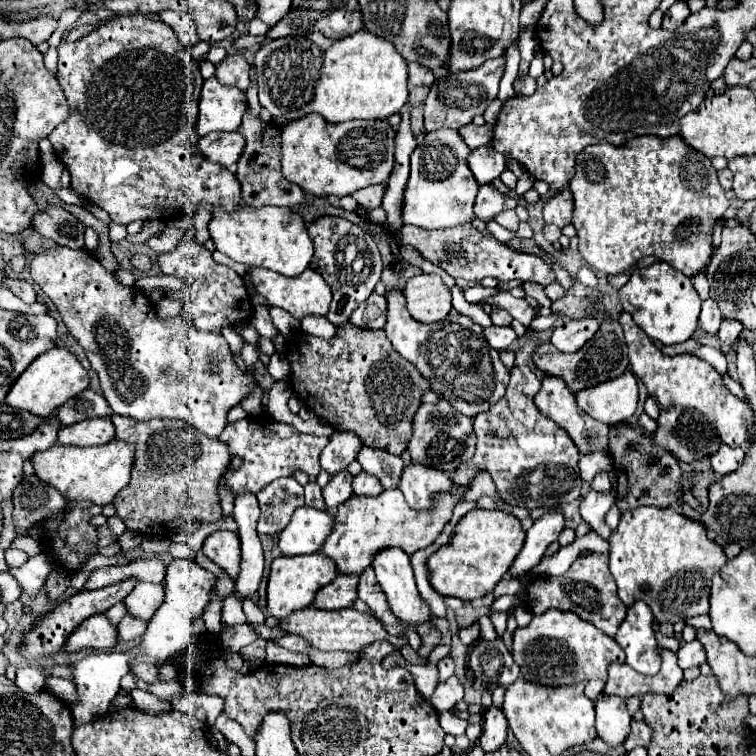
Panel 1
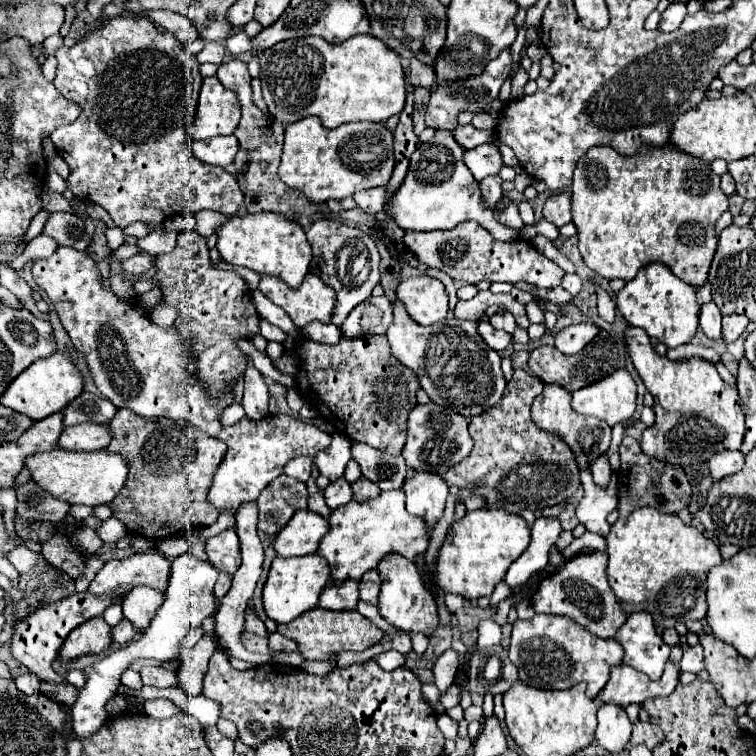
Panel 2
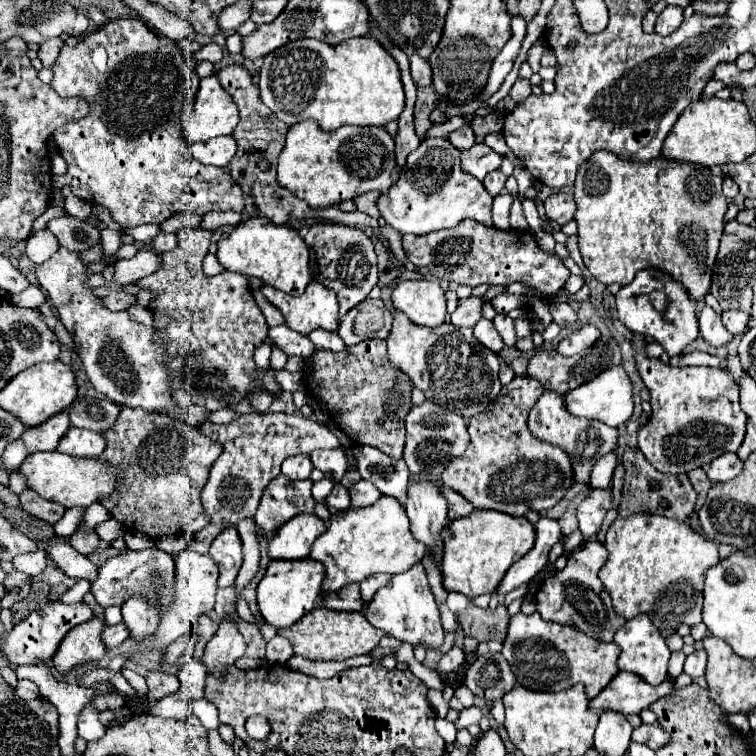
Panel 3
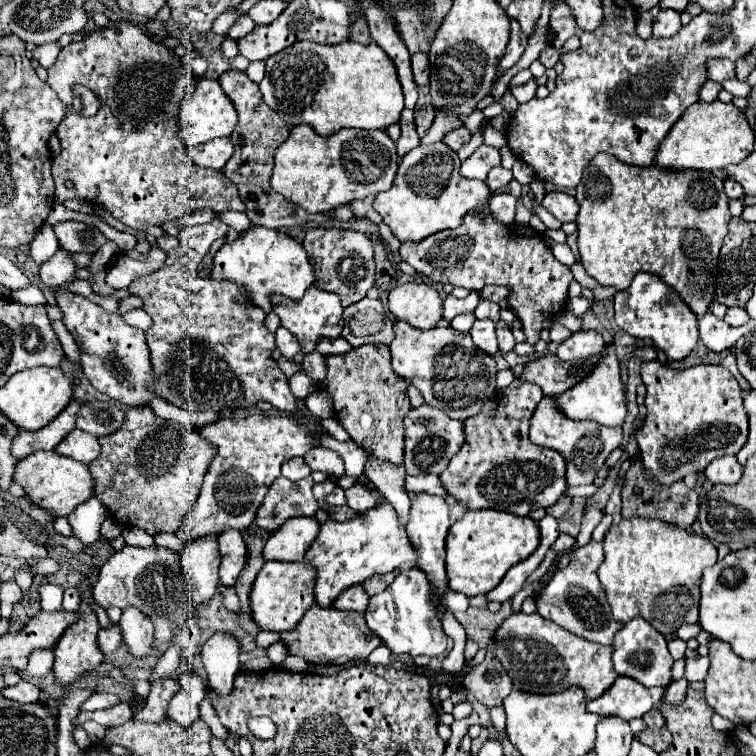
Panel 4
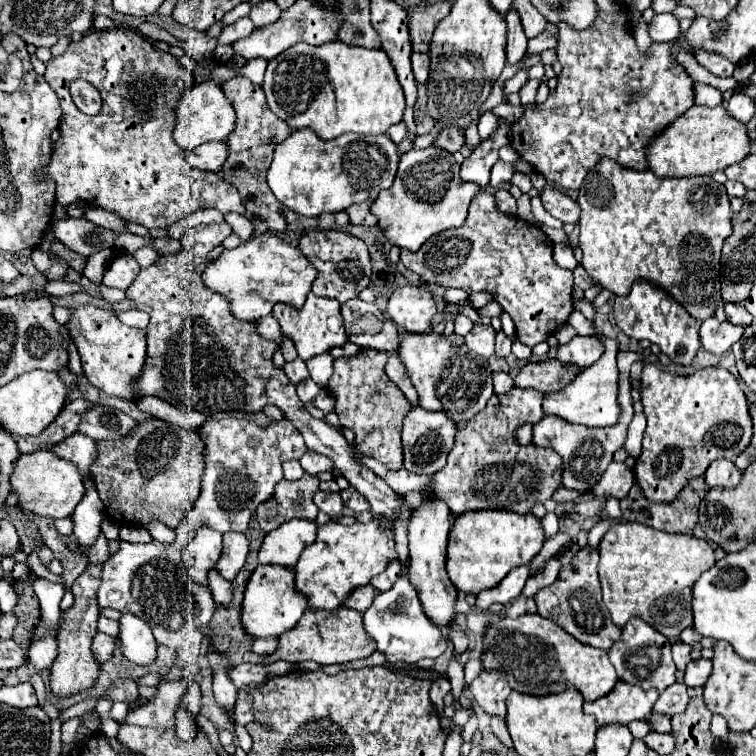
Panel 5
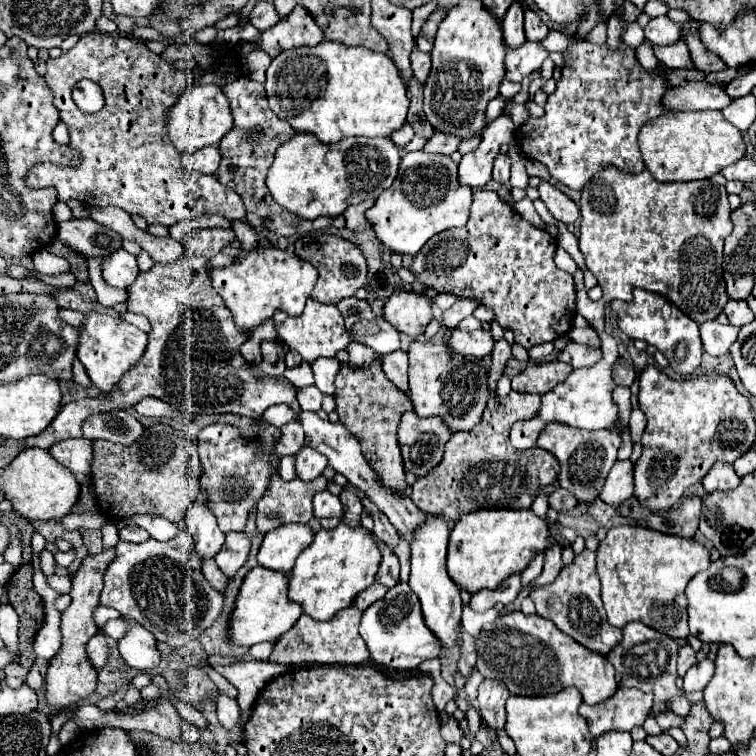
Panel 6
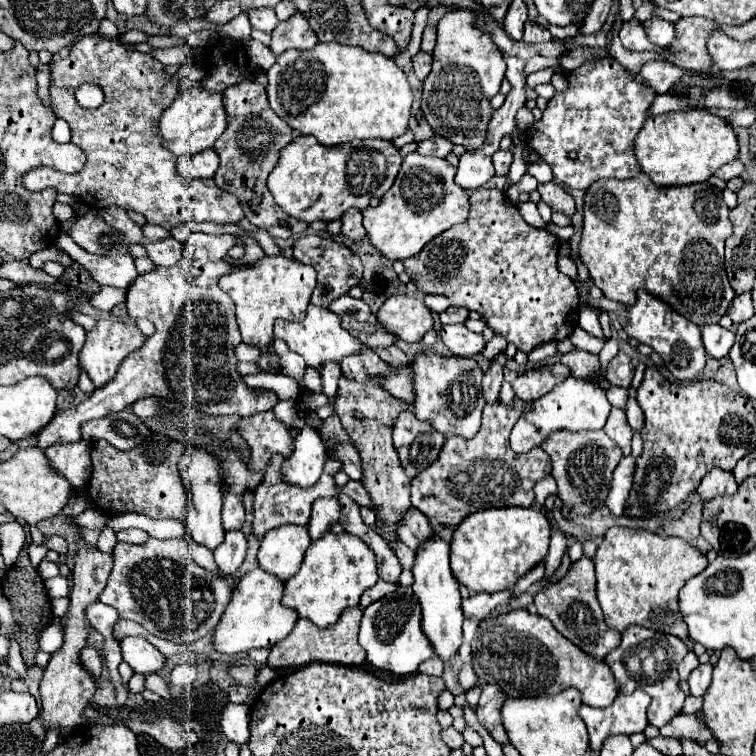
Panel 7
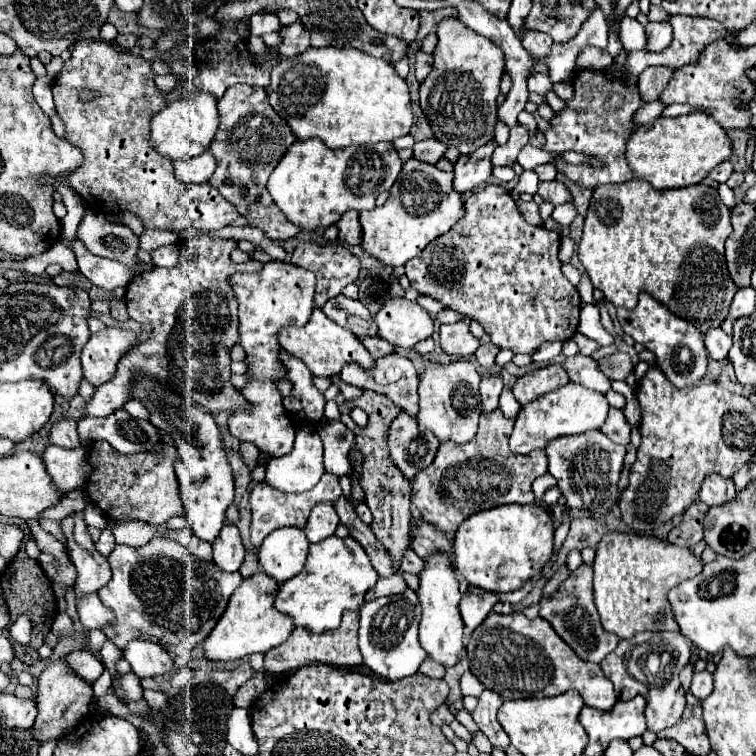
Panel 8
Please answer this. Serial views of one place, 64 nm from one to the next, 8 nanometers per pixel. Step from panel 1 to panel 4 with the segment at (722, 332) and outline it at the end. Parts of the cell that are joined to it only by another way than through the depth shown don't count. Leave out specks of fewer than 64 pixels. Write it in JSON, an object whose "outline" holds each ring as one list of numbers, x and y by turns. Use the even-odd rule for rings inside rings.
{"outline":[[728,308,724,322,728,322,730,326,744,326,750,320,748,312,744,308]]}

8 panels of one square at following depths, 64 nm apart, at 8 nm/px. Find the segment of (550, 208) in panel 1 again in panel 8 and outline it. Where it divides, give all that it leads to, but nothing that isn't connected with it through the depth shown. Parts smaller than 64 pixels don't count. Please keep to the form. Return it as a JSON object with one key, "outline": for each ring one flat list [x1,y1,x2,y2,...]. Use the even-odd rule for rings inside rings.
{"outline":[[552,180,552,182,540,182,538,184,538,194,550,202,552,206,560,206,560,204,566,204,566,202,572,202,572,194,568,192,568,188,558,182,558,180]]}

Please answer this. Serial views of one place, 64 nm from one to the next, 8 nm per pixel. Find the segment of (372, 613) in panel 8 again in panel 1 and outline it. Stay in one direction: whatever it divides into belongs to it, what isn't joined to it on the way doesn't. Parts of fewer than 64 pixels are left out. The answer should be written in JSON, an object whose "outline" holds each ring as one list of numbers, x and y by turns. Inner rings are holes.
{"outline":[[384,548,382,552,378,552,378,556,374,556,372,568,392,612,400,620,416,624,432,618,428,604,424,604,416,590,410,556,402,552,402,548]]}

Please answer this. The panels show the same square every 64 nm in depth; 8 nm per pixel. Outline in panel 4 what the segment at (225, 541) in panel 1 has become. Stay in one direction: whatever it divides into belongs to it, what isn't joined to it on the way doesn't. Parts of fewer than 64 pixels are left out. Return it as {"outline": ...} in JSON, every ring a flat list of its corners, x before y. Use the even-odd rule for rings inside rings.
{"outline":[[226,530,218,534,218,550,220,550,220,584,234,586,246,564,246,544,244,536,238,530]]}

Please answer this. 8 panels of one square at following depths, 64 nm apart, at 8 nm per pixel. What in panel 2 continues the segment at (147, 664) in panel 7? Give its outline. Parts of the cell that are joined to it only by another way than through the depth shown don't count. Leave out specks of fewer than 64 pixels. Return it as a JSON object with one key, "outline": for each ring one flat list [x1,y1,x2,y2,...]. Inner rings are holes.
{"outline":[[138,586,132,588,130,594,124,596,124,618,128,618,140,632,148,628,150,620,154,618,156,610,162,606,164,594,150,586]]}

